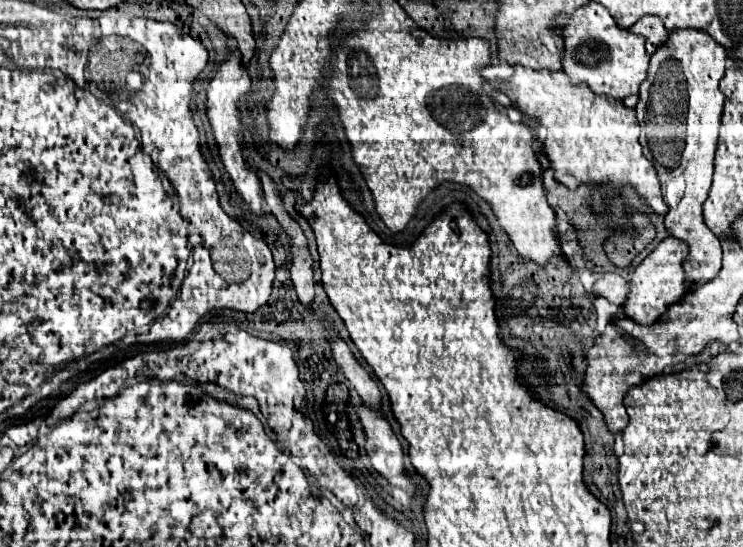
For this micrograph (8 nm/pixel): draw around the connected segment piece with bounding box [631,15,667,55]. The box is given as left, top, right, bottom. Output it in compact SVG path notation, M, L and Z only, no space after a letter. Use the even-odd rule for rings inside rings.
M647 15L647 17L641 17L633 27L631 27L633 33L639 33L647 39L647 49L649 49L649 55L653 55L661 45L667 43L667 31L661 23L661 19L657 19L655 15Z

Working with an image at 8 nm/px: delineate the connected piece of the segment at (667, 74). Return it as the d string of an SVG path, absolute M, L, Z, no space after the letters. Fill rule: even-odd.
M675 31L675 33L669 33L669 43L665 47L661 47L661 51L657 51L651 57L649 71L647 71L647 79L641 85L639 103L635 107L635 111L651 111L651 115L653 115L651 105L661 105L661 109L655 111L655 119L653 119L653 121L661 121L661 135L659 135L659 139L655 139L655 143L649 145L649 149L651 149L651 161L653 161L653 167L655 167L657 177L659 177L659 183L661 183L663 201L667 205L665 229L669 231L671 237L681 239L681 241L685 241L689 245L689 255L683 261L683 271L685 271L685 285L693 285L693 287L695 285L699 285L699 287L705 285L709 279L713 279L713 275L717 275L717 271L721 271L721 245L719 245L717 235L705 225L705 219L703 219L703 203L707 199L707 193L709 193L709 187L711 187L711 175L713 175L713 155L715 155L715 147L717 147L717 127L719 127L719 119L721 119L721 111L723 111L723 93L719 91L719 81L725 75L725 65L727 65L727 51L715 39L709 39L709 35L701 35L701 31Z

